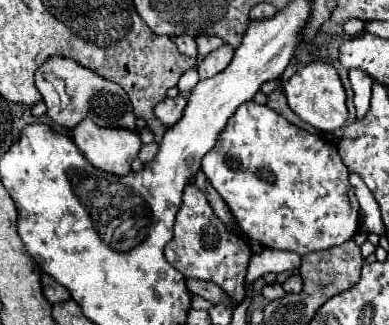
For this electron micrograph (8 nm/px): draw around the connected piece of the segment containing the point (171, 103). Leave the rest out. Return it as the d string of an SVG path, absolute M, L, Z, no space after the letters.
M179 94L177 98L165 98L165 100L161 100L155 108L153 108L153 114L155 114L155 118L161 122L161 124L165 124L165 126L173 126L179 118L181 118L181 114L183 114L183 110L185 110L185 98Z

